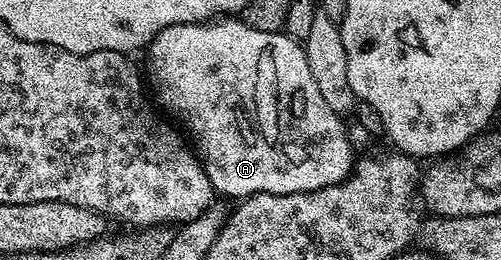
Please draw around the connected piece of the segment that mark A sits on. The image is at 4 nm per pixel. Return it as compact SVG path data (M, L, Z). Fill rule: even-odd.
M219 16L209 22L185 22L184 24L176 24L175 26L169 26L168 28L164 28L160 33L156 35L150 41L148 49L145 51L146 54L146 66L150 69L150 78L148 74L148 82L154 85L154 94L153 97L156 99L158 97L157 105L161 107L163 111L167 115L171 114L169 117L171 119L179 118L180 121L183 122L184 125L190 129L189 137L192 139L193 149L196 151L199 162L202 163L202 167L204 168L204 172L208 176L208 180L212 184L212 188L214 189L215 195L221 196L222 194L226 198L234 198L233 200L241 200L244 198L249 198L251 194L303 194L304 192L312 192L313 190L319 190L320 188L328 188L329 186L335 186L337 182L346 181L346 177L349 176L350 171L353 170L354 164L356 161L356 150L354 146L351 145L349 139L347 138L347 127L343 124L341 120L343 120L337 113L334 113L332 108L328 108L327 101L324 100L322 96L320 96L320 91L316 88L316 81L312 80L312 75L310 69L308 69L308 61L305 56L305 52L303 50L303 43L299 41L297 38L291 38L289 34L285 32L279 32L277 30L273 30L272 32L260 32L256 28L252 28L249 24L238 16Z

